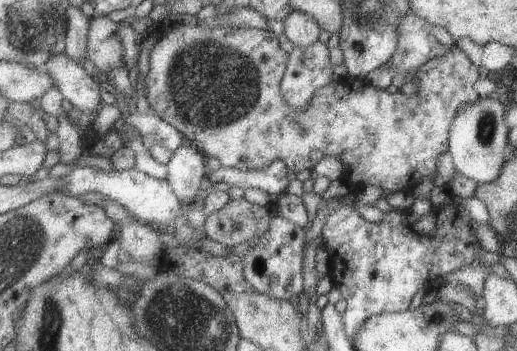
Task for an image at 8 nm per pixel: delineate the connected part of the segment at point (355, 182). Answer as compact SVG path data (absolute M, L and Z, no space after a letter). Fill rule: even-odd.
M166 19L164 22L160 21L158 23L157 32L160 34L158 36L158 42L156 42L156 44L154 44L154 48L150 50L149 73L148 73L148 78L147 78L147 89L146 89L148 102L150 106L154 108L156 112L155 114L157 114L157 116L162 118L162 120L165 120L165 122L168 122L172 126L174 126L176 130L178 130L178 132L182 132L185 140L192 144L196 144L199 147L199 149L206 155L207 158L210 158L210 157L218 158L218 160L221 162L222 167L234 167L236 169L242 169L242 170L258 170L258 168L264 168L264 167L270 166L272 162L274 162L274 160L278 159L278 160L284 161L284 164L288 166L287 168L288 171L292 170L293 172L297 173L297 172L301 172L302 170L312 171L314 167L316 166L316 164L318 164L318 162L320 162L322 158L326 158L326 156L338 156L338 158L340 159L340 162L343 164L343 173L341 174L340 178L343 181L343 183L348 187L349 192L358 193L359 191L362 191L363 188L366 186L380 185L380 188L382 188L381 198L388 199L388 196L390 193L402 191L404 185L406 184L406 181L410 180L412 181L412 184L418 184L421 180L424 180L424 178L430 178L432 180L435 178L437 174L436 160L438 160L438 156L440 156L440 154L449 150L449 132L450 132L452 120L454 120L454 116L458 114L458 108L460 108L460 106L465 106L466 104L472 104L472 102L476 102L476 100L478 100L479 98L478 92L474 89L475 81L480 79L480 73L478 72L479 68L476 67L472 63L472 61L470 61L466 53L460 50L460 48L456 46L456 44L454 46L451 46L450 50L446 51L446 54L438 55L436 58L431 58L430 60L428 60L428 62L425 62L424 64L422 64L420 68L417 68L417 70L413 74L413 80L412 80L416 84L416 86L418 86L418 92L416 92L416 94L414 95L406 95L400 92L400 90L396 93L388 93L386 89L377 89L376 87L372 86L367 80L364 80L364 81L360 80L356 82L354 82L353 80L344 80L342 82L332 81L330 82L330 84L328 84L328 86L324 86L322 88L316 88L313 94L313 97L311 98L311 102L308 103L308 106L306 106L306 109L302 110L300 108L292 108L292 106L290 106L290 104L288 104L288 102L286 102L286 100L282 98L282 94L280 94L279 88L280 88L282 78L283 78L283 74L286 71L289 54L280 47L280 43L278 43L278 37L276 36L276 34L274 34L274 32L270 30L263 30L263 29L250 28L250 27L238 28L238 26L231 27L231 26L220 25L218 27L209 28L208 26L200 26L198 24L194 26L180 25L174 22L170 22L168 19Z

